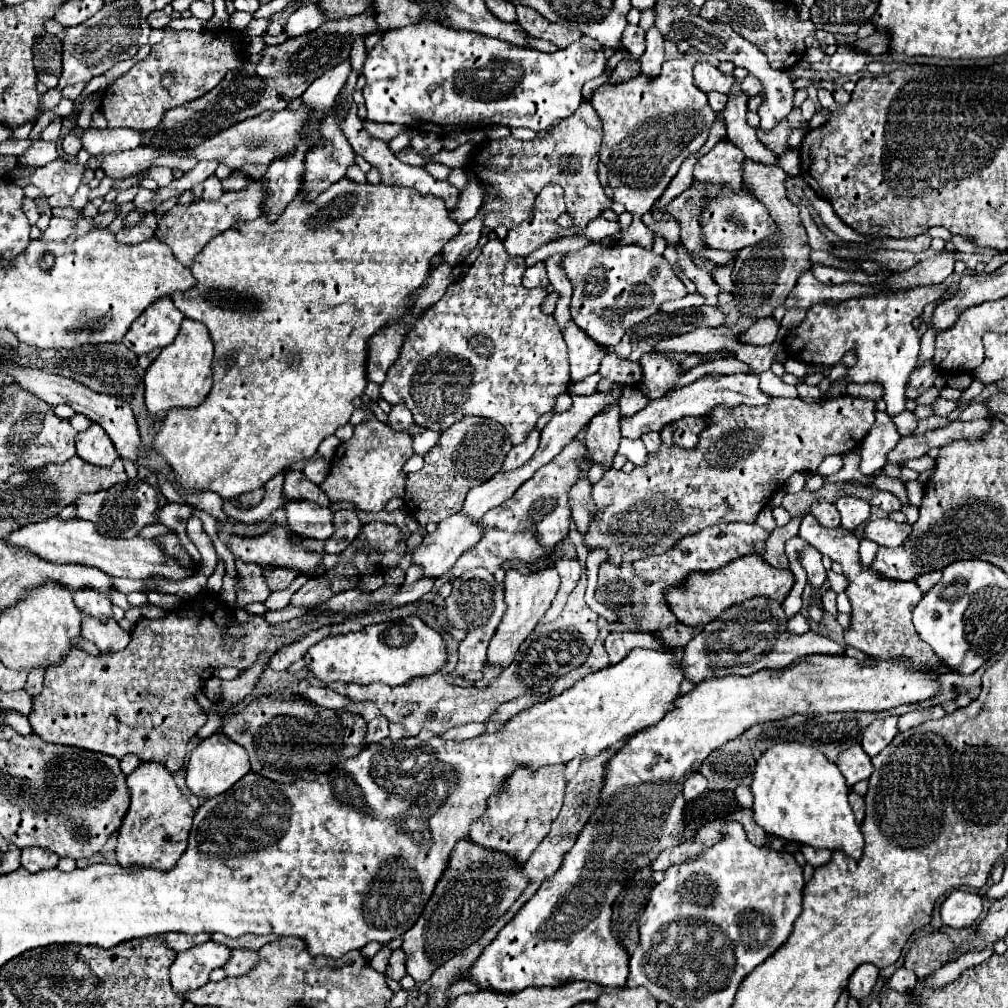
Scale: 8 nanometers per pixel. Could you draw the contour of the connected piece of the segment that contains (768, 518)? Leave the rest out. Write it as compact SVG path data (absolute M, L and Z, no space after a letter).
M765 507L765 509L759 513L759 517L757 517L755 523L768 532L772 532L777 526L772 516L772 509L769 509L769 507Z

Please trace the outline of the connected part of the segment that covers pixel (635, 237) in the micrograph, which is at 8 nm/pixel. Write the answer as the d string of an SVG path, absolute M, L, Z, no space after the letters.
M685 55L675 61L665 61L661 75L655 79L637 75L619 85L601 85L593 93L591 105L601 117L605 133L601 159L609 171L613 201L623 203L633 215L631 227L623 233L621 241L617 241L619 247L653 247L653 233L643 225L641 217L649 213L653 203L667 189L681 163L707 141L715 117L707 103L707 95L693 83L695 63L695 57Z

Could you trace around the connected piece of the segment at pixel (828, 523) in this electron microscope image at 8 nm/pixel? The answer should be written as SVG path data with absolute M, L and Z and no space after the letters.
M815 501L811 507L811 513L817 517L817 521L823 527L839 527L839 513L837 507L829 501Z

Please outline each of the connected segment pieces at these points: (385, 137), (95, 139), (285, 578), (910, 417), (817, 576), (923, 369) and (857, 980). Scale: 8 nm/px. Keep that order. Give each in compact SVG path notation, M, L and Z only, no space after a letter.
M363 121L363 125L375 139L381 139L385 143L389 143L401 131L405 131L405 125L385 125L385 123L371 123L371 121Z
M119 127L119 129L83 129L81 133L83 149L89 155L105 155L105 153L117 153L127 151L143 145L143 131Z
M277 567L269 575L265 575L265 581L267 581L271 591L279 591L279 589L287 589L297 575L299 573L295 569L281 569L281 567Z
M911 411L899 413L899 417L893 417L891 421L895 423L895 427L897 427L897 431L899 431L899 435L901 435L901 437L911 435L911 433L913 433L913 429L917 427L917 419L915 419L915 415L913 415Z
M807 547L801 553L801 565L807 571L809 585L813 589L821 589L823 583L825 583L825 579L827 579L827 571L823 569L823 563L821 563L821 553L817 549L813 549L813 547Z
M925 361L921 367L917 367L911 377L909 377L909 389L907 389L907 399L915 399L919 397L925 389L929 389L935 381L937 373L935 367L931 365L931 361Z
M861 965L855 969L855 973L849 979L849 995L853 995L855 999L865 999L871 995L875 983L879 977L879 969L875 965Z

